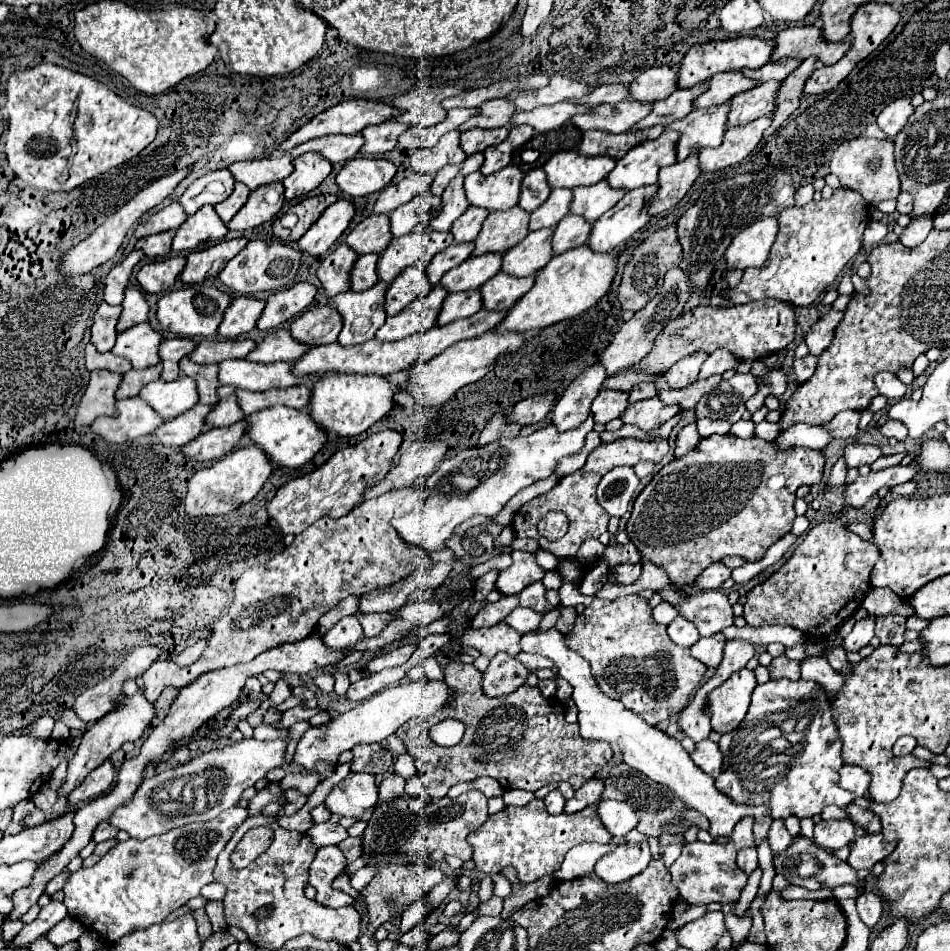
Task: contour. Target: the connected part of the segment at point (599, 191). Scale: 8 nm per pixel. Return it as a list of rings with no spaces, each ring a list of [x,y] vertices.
[[[601,180],[599,184],[593,184],[593,186],[573,188],[571,192],[573,192],[573,200],[569,204],[569,212],[583,216],[591,224],[625,196],[623,190],[609,188],[609,184],[605,180]]]

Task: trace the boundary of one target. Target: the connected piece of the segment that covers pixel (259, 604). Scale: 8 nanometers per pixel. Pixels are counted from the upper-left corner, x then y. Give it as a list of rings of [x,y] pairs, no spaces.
[[[423,486],[391,490],[379,498],[365,500],[359,508],[341,518],[321,516],[293,544],[261,566],[249,568],[235,584],[235,598],[227,614],[213,624],[211,642],[203,656],[189,666],[179,666],[171,658],[155,660],[141,676],[147,700],[155,702],[167,686],[183,688],[203,672],[245,663],[255,656],[285,642],[307,638],[317,620],[337,606],[349,594],[363,596],[367,592],[391,586],[417,568],[429,568],[431,560],[421,548],[407,548],[389,524],[391,518],[403,516],[421,504]]]

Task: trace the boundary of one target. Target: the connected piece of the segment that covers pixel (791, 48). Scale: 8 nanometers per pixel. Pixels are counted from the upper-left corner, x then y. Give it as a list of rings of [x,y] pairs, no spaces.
[[[793,26],[787,30],[781,30],[779,36],[775,38],[775,50],[771,54],[771,60],[781,60],[781,58],[797,58],[805,60],[809,56],[821,56],[823,64],[835,64],[843,54],[849,50],[849,38],[827,44],[821,38],[821,30],[815,26]]]

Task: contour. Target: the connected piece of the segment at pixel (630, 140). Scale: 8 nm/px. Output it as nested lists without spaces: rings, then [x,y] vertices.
[[[653,126],[639,132],[627,132],[627,134],[609,134],[599,130],[587,130],[583,132],[583,142],[577,148],[581,156],[609,156],[609,158],[623,158],[633,146],[659,138],[663,132],[663,126]]]

